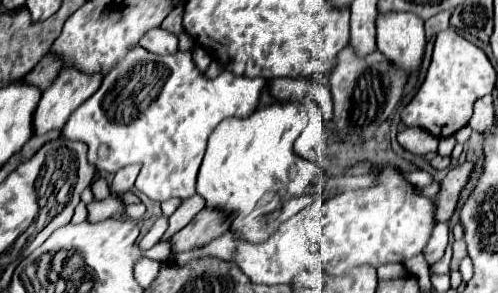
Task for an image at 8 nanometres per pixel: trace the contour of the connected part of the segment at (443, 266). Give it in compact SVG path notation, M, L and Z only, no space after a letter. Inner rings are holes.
M447 246L445 254L443 254L443 258L439 262L429 266L429 272L431 274L449 274L449 262L451 262L451 246Z

